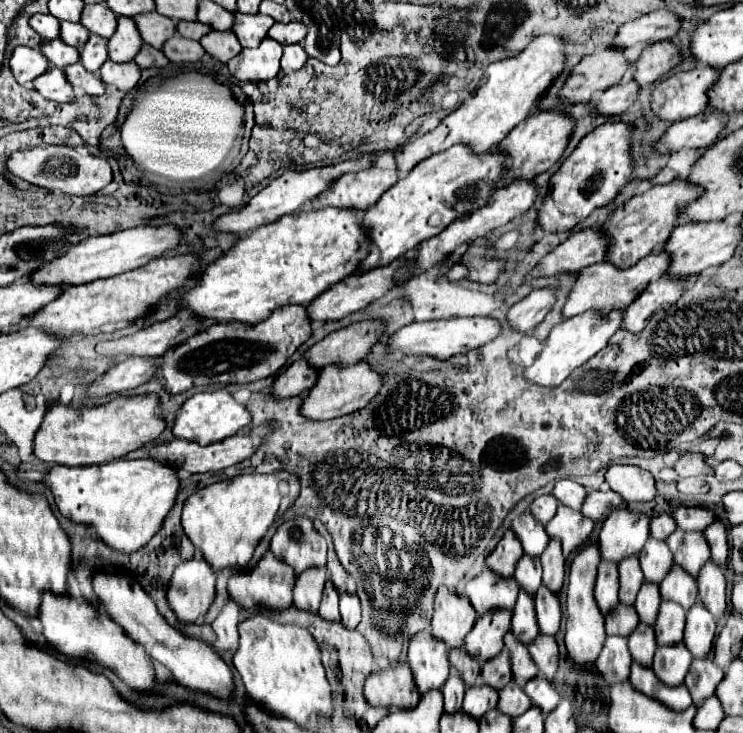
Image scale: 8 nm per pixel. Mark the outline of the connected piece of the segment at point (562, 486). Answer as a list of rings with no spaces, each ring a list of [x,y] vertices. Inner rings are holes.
[[[559,480],[551,494],[559,500],[559,504],[569,506],[573,510],[579,510],[583,498],[587,496],[587,490],[581,484],[577,484],[575,480]]]

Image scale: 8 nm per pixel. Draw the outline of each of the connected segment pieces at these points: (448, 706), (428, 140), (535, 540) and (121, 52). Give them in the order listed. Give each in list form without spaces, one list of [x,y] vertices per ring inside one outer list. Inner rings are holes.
[[[451,670],[449,680],[445,682],[445,686],[441,688],[443,696],[445,696],[445,704],[443,704],[443,712],[445,714],[455,714],[461,710],[463,704],[463,694],[465,694],[465,686],[463,682],[459,682],[459,674],[455,674],[455,670]]]
[[[539,36],[535,38],[523,52],[513,58],[505,58],[487,66],[475,94],[467,98],[455,112],[447,114],[439,126],[423,136],[413,138],[411,142],[403,144],[401,150],[395,152],[397,170],[407,174],[413,170],[415,164],[433,156],[435,152],[447,150],[455,144],[469,146],[475,154],[491,150],[499,144],[519,122],[523,122],[531,108],[537,106],[543,92],[551,86],[551,82],[563,70],[563,54],[565,42],[557,36]]]
[[[527,512],[511,522],[511,530],[519,538],[527,556],[541,556],[549,544],[547,534],[543,534],[543,526],[539,526],[539,522],[535,522],[535,518],[531,518]]]
[[[117,18],[117,30],[107,40],[109,60],[113,62],[131,62],[137,50],[143,44],[139,42],[139,32],[135,30],[135,22],[131,18]]]

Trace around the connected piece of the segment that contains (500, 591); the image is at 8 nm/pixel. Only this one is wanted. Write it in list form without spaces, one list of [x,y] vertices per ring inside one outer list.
[[[483,570],[477,578],[469,580],[465,586],[465,594],[475,608],[475,612],[487,614],[491,610],[513,610],[519,586],[515,586],[513,578],[499,578],[491,570]]]

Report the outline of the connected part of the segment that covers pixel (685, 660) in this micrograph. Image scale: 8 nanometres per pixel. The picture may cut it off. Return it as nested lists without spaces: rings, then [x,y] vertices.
[[[683,642],[675,646],[661,646],[655,652],[651,670],[657,674],[657,678],[665,686],[679,686],[683,684],[683,678],[691,666],[691,654],[687,654],[687,648]]]

